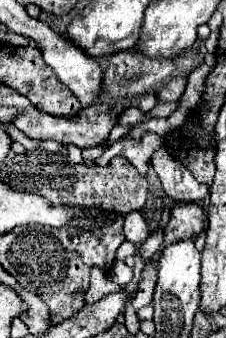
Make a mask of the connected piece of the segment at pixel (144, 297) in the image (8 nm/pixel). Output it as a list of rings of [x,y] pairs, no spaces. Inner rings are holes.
[[[144,277],[144,285],[140,285],[136,297],[132,299],[132,305],[134,309],[140,309],[140,307],[146,307],[152,303],[152,293],[154,293],[154,283],[156,283],[156,277]]]

